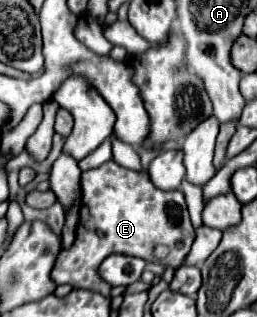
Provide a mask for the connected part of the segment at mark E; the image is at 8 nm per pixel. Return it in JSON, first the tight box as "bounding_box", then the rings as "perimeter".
{"bounding_box":[51,160,195,296],"perimeter":[[[109,160],[101,168],[87,170],[81,174],[81,212],[77,238],[71,248],[63,248],[57,254],[57,260],[51,270],[51,280],[55,284],[71,284],[73,288],[83,288],[109,296],[111,286],[105,284],[97,274],[99,264],[109,254],[127,254],[143,260],[157,260],[153,256],[153,250],[155,246],[163,244],[169,246],[171,252],[157,262],[167,268],[179,268],[183,266],[193,240],[195,230],[189,220],[183,192],[163,192],[151,184],[147,172],[135,172],[119,166],[115,160]]]}

